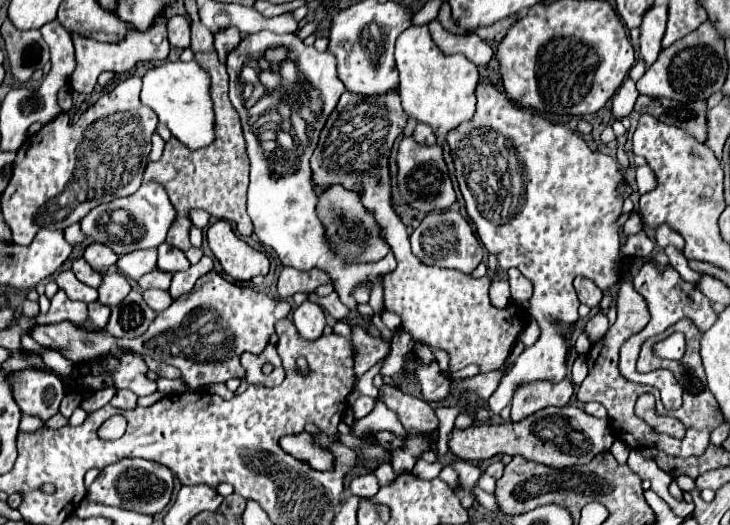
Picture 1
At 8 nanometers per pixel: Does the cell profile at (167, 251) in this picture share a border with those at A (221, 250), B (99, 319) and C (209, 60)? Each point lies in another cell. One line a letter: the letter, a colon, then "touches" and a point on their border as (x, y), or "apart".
A: apart
B: apart
C: touches (181, 250)

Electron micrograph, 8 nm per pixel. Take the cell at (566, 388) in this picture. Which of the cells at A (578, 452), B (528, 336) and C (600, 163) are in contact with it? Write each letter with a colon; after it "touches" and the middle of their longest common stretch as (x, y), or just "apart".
A: touches (538, 411)
B: apart
C: touches (534, 381)

